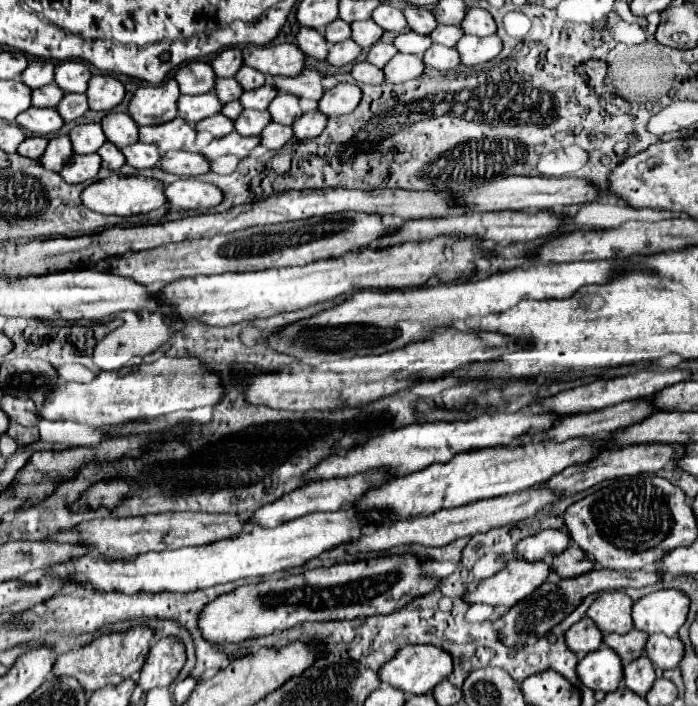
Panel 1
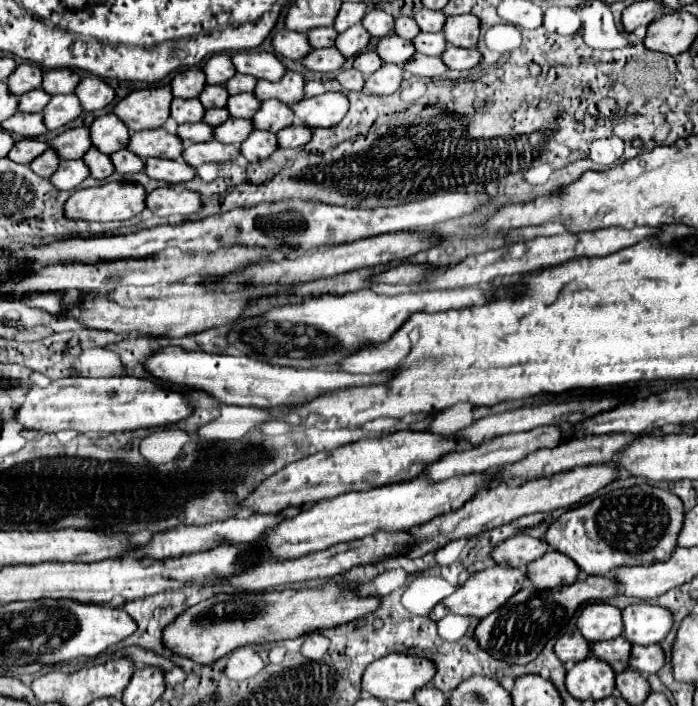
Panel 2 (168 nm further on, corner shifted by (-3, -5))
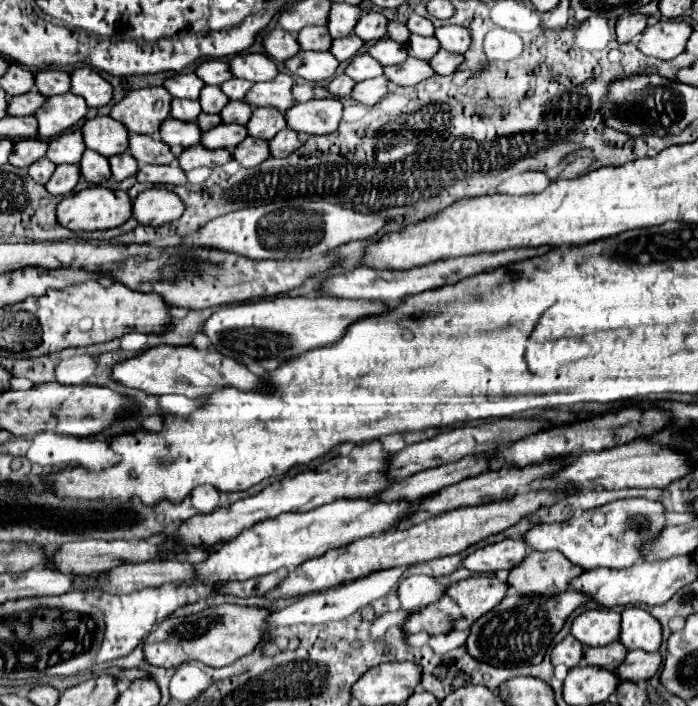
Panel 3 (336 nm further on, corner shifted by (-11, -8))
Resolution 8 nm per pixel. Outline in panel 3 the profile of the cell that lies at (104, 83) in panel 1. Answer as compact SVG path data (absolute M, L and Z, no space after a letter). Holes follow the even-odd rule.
M88 66L72 72L72 92L82 96L90 108L102 108L112 100L110 82Z

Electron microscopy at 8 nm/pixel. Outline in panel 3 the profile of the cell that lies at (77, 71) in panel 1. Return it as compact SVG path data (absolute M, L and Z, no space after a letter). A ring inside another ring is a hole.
M58 68L40 70L36 74L36 88L44 96L56 96L56 94L70 92L70 74Z

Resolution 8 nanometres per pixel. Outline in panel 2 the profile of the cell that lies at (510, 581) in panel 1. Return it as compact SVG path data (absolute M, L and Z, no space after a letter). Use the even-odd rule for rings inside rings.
M496 565L492 569L484 569L484 571L472 573L464 585L460 585L450 597L442 599L430 611L430 617L432 617L432 621L440 621L444 615L456 613L456 615L464 615L464 617L482 619L488 613L496 611L500 605L504 605L504 601L508 601L508 597L512 597L512 593L522 589L522 583L524 583L524 573L518 571L518 569L512 569L508 565Z

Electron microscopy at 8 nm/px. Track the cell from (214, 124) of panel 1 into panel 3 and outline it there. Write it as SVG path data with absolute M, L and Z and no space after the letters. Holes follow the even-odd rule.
M168 118L160 126L160 138L170 146L188 148L194 144L200 144L200 134L202 130L198 128L196 122L182 122L182 120Z

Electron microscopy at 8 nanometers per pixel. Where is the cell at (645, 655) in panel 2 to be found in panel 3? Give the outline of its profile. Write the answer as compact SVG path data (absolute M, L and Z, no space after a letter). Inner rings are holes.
M628 652L626 660L618 666L620 678L632 682L646 682L650 680L662 664L662 656L658 652Z

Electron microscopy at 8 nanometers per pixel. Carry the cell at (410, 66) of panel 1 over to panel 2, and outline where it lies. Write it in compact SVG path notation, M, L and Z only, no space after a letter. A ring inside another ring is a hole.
M386 63L376 73L366 77L364 89L374 93L374 95L392 95L392 93L396 93L400 89L402 73L404 73L404 69L400 65Z

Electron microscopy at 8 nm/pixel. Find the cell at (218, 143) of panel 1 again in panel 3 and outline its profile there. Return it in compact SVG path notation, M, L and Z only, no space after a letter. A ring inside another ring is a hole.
M202 144L184 148L182 154L178 156L178 162L180 162L184 172L188 172L192 168L198 168L198 166L208 166L208 168L222 166L222 164L226 164L230 160L232 160L230 150L210 150L210 148L204 148Z

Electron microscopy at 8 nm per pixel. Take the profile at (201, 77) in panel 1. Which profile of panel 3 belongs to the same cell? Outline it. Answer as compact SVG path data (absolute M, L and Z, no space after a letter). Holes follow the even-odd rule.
M174 74L164 82L164 88L174 96L174 98L188 98L188 100L198 100L200 90L204 88L204 82L196 74Z

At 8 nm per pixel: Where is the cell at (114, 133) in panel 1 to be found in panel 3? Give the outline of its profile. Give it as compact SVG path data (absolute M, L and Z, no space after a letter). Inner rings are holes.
M96 116L82 126L84 142L90 150L104 156L128 152L128 130L110 116Z

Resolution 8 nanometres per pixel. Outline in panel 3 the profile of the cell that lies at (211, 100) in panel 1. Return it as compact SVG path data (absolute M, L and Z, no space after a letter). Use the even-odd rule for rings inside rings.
M180 98L172 100L172 118L176 118L176 120L194 122L200 112L202 112L202 108L196 100L180 100Z

